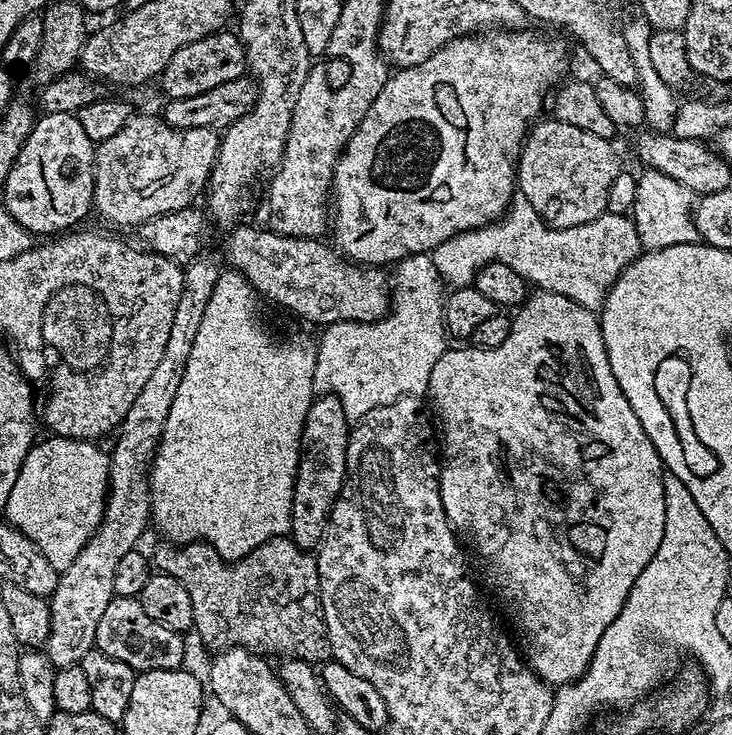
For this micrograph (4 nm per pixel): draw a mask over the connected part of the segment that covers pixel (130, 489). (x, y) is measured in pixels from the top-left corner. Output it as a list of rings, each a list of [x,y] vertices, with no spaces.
[[[201,254],[184,268],[182,298],[178,298],[178,310],[174,310],[174,322],[170,322],[170,338],[166,342],[166,351],[158,367],[150,374],[142,394],[134,398],[134,406],[120,421],[115,433],[116,445],[110,448],[110,478],[108,479],[108,501],[104,503],[104,517],[98,530],[88,540],[69,568],[60,572],[60,581],[50,598],[52,614],[50,616],[50,634],[46,645],[46,655],[52,667],[59,670],[79,664],[86,654],[96,646],[98,622],[110,606],[114,590],[114,573],[118,562],[125,554],[137,551],[144,531],[150,528],[152,515],[152,485],[150,473],[152,460],[156,456],[156,447],[166,426],[170,408],[174,406],[174,396],[178,386],[182,386],[182,374],[186,374],[186,362],[190,362],[190,350],[194,350],[194,338],[198,338],[198,329],[202,327],[202,317],[206,314],[206,302],[218,282],[222,271],[219,255]]]

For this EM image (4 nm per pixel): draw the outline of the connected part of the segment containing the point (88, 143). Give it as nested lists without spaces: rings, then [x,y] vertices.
[[[44,112],[41,117],[41,120],[39,117],[33,123],[32,133],[20,147],[10,174],[2,182],[2,207],[26,231],[37,237],[44,236],[40,238],[48,238],[53,234],[64,234],[75,229],[79,225],[76,223],[88,211],[93,211],[96,145],[90,138],[86,138],[79,115],[70,112]]]

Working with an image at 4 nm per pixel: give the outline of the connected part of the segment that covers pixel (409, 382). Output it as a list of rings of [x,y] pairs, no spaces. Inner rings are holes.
[[[419,252],[407,256],[395,265],[394,291],[390,311],[380,320],[374,322],[350,322],[340,320],[329,324],[318,336],[316,344],[316,365],[312,375],[312,390],[316,394],[336,396],[342,402],[342,410],[349,421],[361,420],[370,410],[378,410],[382,406],[391,406],[403,396],[423,397],[428,390],[430,370],[434,370],[434,362],[442,358],[450,337],[444,330],[444,301],[446,284],[441,279],[431,255]]]

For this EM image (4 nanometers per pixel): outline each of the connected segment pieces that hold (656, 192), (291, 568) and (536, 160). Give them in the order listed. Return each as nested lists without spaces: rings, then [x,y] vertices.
[[[647,169],[644,172],[637,177],[636,198],[630,213],[643,249],[656,251],[672,245],[695,243],[699,236],[692,213],[696,201],[694,193],[676,179],[662,175],[656,169]]]
[[[276,536],[270,542],[258,546],[249,556],[229,563],[221,558],[209,544],[181,544],[164,546],[151,553],[150,560],[163,575],[173,576],[186,586],[190,602],[194,606],[194,632],[208,644],[220,644],[224,648],[243,646],[249,652],[265,657],[280,656],[294,660],[324,662],[329,659],[328,631],[324,621],[324,607],[320,601],[320,579],[315,555],[302,549],[288,536]]]
[[[544,118],[528,133],[524,147],[520,149],[518,161],[518,192],[534,206],[542,220],[552,228],[582,226],[591,219],[598,218],[607,208],[607,195],[614,180],[622,171],[620,160],[616,157],[613,145],[609,141],[586,134],[578,126],[569,126],[555,118]]]

